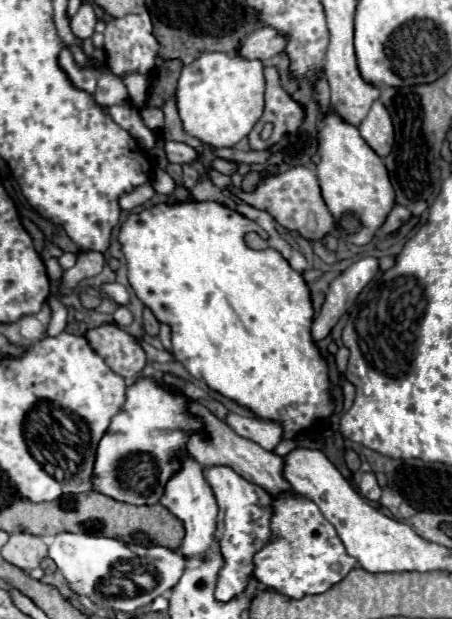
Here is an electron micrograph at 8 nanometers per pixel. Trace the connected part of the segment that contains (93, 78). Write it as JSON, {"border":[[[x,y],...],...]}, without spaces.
{"border":[[[64,48],[64,50],[60,52],[58,62],[60,62],[60,68],[66,72],[66,76],[70,78],[70,82],[72,82],[74,88],[88,92],[90,96],[94,94],[94,90],[96,90],[96,82],[98,82],[98,72],[94,72],[92,68],[84,68],[84,70],[80,70],[80,68],[74,64],[72,54],[70,54],[68,48]]]}

